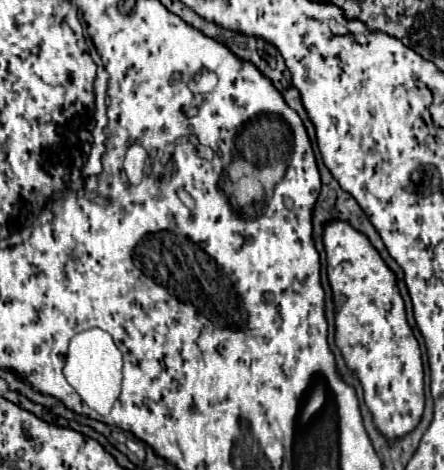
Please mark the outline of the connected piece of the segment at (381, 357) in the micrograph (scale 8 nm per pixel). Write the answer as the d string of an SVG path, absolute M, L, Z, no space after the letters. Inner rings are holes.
M327 221L323 229L323 243L327 253L327 277L335 297L335 345L341 349L345 365L363 387L363 399L373 415L375 427L383 437L387 437L387 441L395 441L419 425L425 405L421 351L407 323L405 303L399 293L395 273L385 265L371 241L367 241L367 237L363 237L357 229L351 229L347 221Z

